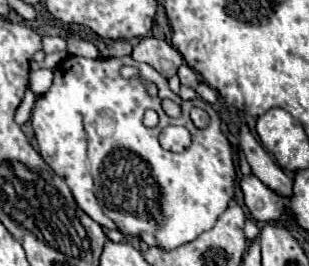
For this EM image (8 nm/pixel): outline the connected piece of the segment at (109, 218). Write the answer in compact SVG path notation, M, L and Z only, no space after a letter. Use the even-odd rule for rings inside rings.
M67 56L53 72L55 78L51 88L35 102L31 124L41 158L67 182L73 190L75 202L87 216L103 228L117 228L123 234L141 238L149 246L165 250L183 246L195 240L201 232L213 228L235 196L237 168L235 150L223 136L219 116L211 104L201 98L181 100L171 92L167 80L155 68L135 62L131 56L103 60ZM123 64L137 64L141 76L159 86L159 96L151 98L141 80L123 80L119 76ZM163 100L177 102L181 106L181 116L167 116L161 108ZM193 106L199 106L209 114L211 124L207 128L197 128L191 122L189 110ZM147 108L159 112L159 126L143 126L143 114ZM169 124L181 124L189 128L193 136L193 144L181 154L167 152L159 144L159 132ZM67 126L83 126L87 132L89 170L79 170L79 162L69 158ZM145 188L155 188L155 194L149 194Z

